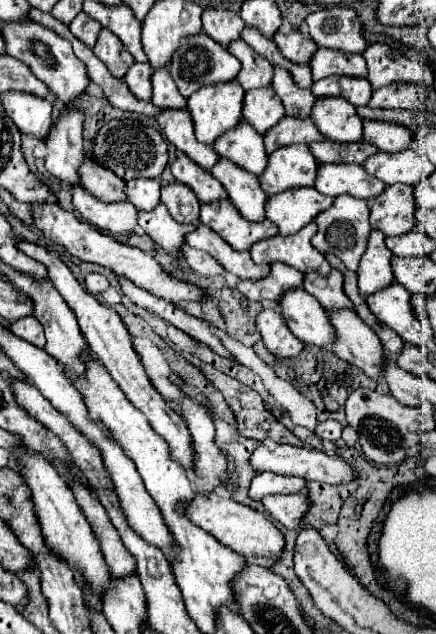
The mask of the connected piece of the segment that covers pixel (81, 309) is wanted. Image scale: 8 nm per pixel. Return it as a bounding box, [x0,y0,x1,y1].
[18,239,192,473]

